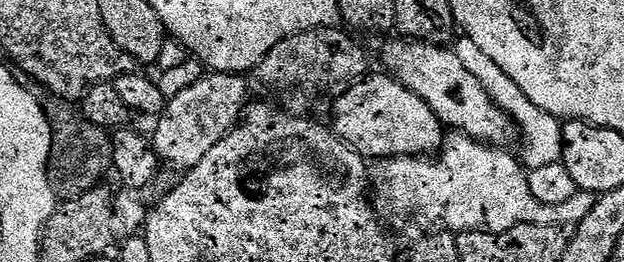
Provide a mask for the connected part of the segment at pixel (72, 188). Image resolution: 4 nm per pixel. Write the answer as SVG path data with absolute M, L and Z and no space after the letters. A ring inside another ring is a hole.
M23 73L18 81L29 94L45 105L47 120L51 122L51 160L47 162L47 172L51 187L63 191L63 195L84 195L100 186L103 178L112 170L112 136L102 127L86 118L74 102L60 99L51 94L41 81Z

